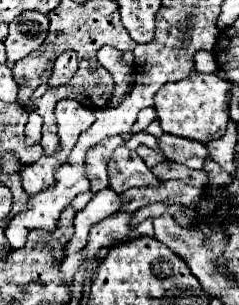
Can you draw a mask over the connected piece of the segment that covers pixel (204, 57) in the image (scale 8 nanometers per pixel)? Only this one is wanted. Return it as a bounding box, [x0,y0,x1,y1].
[193,50,217,72]

